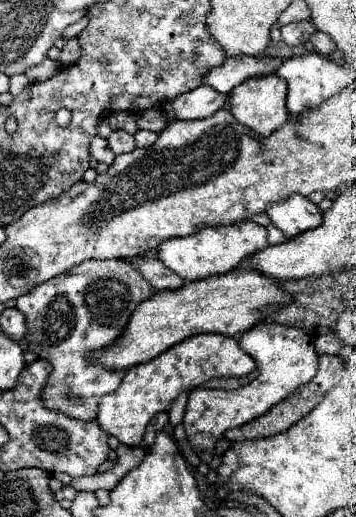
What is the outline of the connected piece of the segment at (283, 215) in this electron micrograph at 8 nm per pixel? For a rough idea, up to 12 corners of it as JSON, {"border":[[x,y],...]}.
{"border":[[298,194],[264,212],[288,240],[322,222],[318,206]]}

